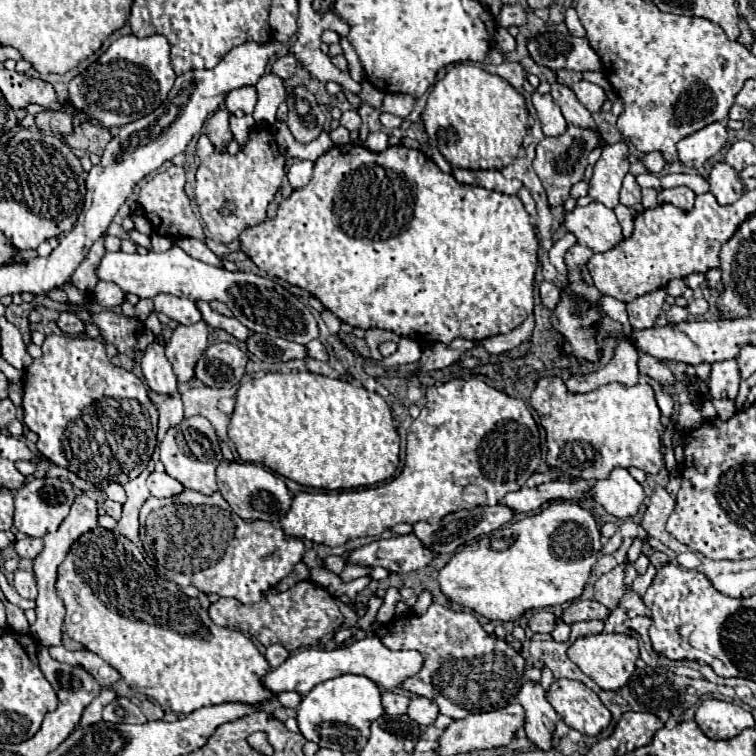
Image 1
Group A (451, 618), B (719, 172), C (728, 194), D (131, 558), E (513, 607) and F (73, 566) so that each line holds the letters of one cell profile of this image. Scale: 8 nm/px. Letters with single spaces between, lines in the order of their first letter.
A
B C
D F
E

